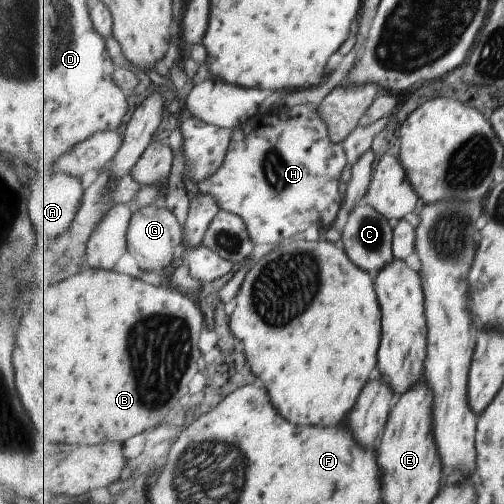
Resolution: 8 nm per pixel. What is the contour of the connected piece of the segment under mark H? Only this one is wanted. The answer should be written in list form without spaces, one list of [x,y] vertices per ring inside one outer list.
[[[303,104],[277,114],[257,114],[233,130],[223,166],[203,180],[199,192],[215,196],[219,208],[241,216],[253,244],[279,244],[309,226],[328,230],[341,220],[341,174],[348,164],[342,143],[333,143],[318,108]]]

